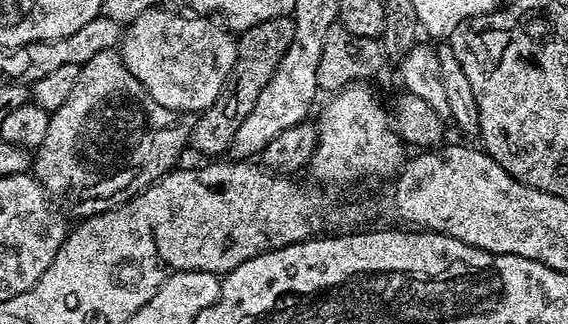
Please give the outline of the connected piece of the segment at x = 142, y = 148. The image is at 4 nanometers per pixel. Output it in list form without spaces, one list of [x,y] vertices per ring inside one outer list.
[[[115,48],[98,52],[97,56],[90,57],[87,63],[80,66],[77,85],[74,86],[73,93],[69,95],[69,100],[65,100],[65,104],[61,104],[61,108],[50,111],[50,115],[51,119],[49,120],[49,128],[45,132],[45,140],[41,140],[41,144],[33,154],[33,177],[43,185],[43,189],[52,199],[64,198],[65,201],[71,202],[71,210],[73,213],[79,214],[78,216],[90,216],[104,210],[111,210],[120,202],[134,198],[139,191],[146,189],[154,182],[158,182],[160,178],[164,178],[166,174],[176,169],[180,165],[179,157],[182,156],[183,149],[188,149],[191,141],[192,115],[179,113],[157,104],[156,100],[153,100],[153,96],[138,82],[138,78],[133,76],[133,73],[126,67],[120,51]]]

